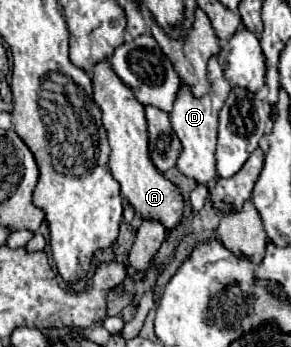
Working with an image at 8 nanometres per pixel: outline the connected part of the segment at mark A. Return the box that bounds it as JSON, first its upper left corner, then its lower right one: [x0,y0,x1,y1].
[94,59,184,231]

